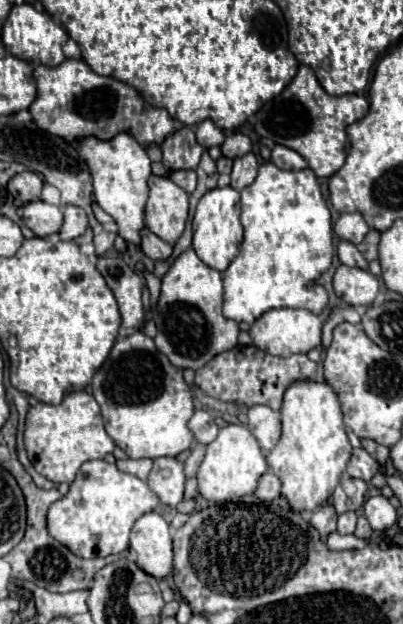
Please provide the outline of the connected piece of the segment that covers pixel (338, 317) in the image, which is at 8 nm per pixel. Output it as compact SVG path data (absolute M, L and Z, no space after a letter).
M338 305L338 307L334 307L334 309L330 311L328 319L324 321L324 333L322 333L322 345L324 345L324 347L330 345L334 327L340 325L340 323L344 323L344 321L348 321L348 323L352 323L352 325L358 325L358 323L360 323L360 315L356 313L354 307L350 307L350 305Z

